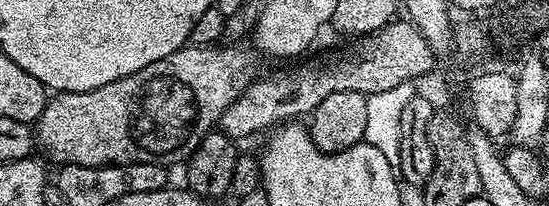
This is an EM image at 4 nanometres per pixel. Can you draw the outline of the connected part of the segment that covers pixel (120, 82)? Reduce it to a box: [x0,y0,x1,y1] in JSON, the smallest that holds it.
[35,43,258,167]

